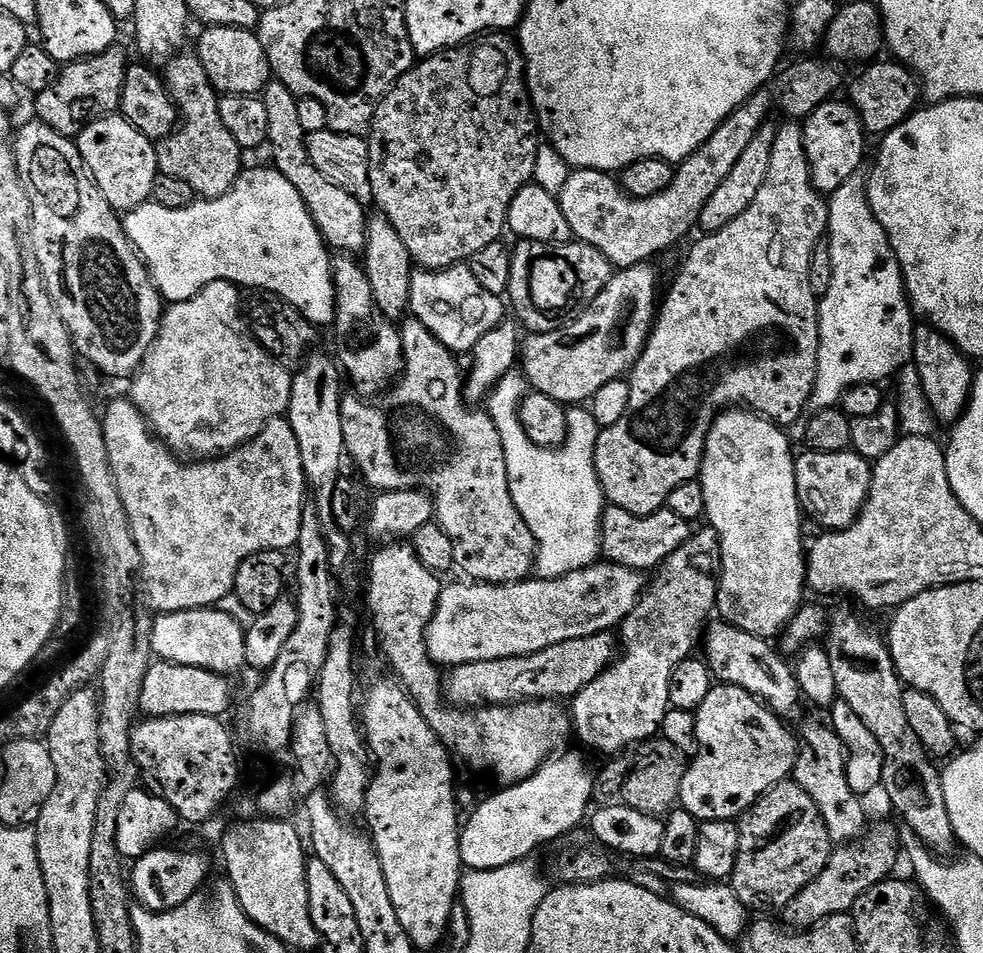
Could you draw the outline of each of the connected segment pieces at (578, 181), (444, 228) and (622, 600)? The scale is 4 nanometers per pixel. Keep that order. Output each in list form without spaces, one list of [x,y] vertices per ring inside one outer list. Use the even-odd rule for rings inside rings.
[[[800,58],[797,64],[790,65],[788,69],[785,67],[771,83],[758,89],[750,98],[746,98],[746,102],[742,102],[738,110],[731,112],[722,122],[722,126],[718,126],[718,130],[714,130],[714,134],[710,134],[710,138],[702,146],[698,146],[694,155],[689,156],[676,168],[676,177],[670,182],[670,186],[666,186],[662,194],[654,194],[654,198],[632,198],[621,188],[619,179],[607,172],[589,168],[573,170],[570,178],[566,178],[566,186],[562,186],[558,197],[562,214],[570,226],[573,237],[579,243],[594,246],[594,250],[606,254],[606,258],[616,270],[655,261],[654,258],[659,252],[674,247],[691,228],[695,229],[699,225],[702,206],[710,202],[710,197],[714,195],[714,190],[718,190],[718,186],[722,186],[726,174],[734,170],[734,165],[738,158],[742,158],[746,146],[750,146],[754,134],[758,134],[760,127],[769,123],[771,116],[768,115],[775,110],[776,100],[780,100],[780,108],[788,115],[785,117],[789,121],[803,122],[807,116],[814,114],[814,110],[818,110],[818,106],[822,106],[839,93],[836,91],[844,84],[844,76],[839,72],[841,69],[831,59],[812,59],[816,58]]]
[[[485,34],[475,40],[468,41],[466,44],[461,44],[459,48],[445,48],[444,51],[436,52],[433,56],[423,57],[419,62],[413,64],[411,70],[406,74],[402,74],[402,78],[398,78],[395,86],[380,100],[380,104],[376,107],[376,112],[372,116],[372,126],[367,133],[366,139],[368,141],[368,153],[370,154],[370,196],[376,199],[376,204],[380,207],[377,208],[379,215],[387,218],[390,226],[394,226],[394,230],[398,230],[398,234],[402,237],[402,243],[406,246],[406,250],[410,250],[410,258],[412,259],[413,265],[417,269],[430,272],[441,272],[444,268],[454,268],[463,265],[471,256],[478,254],[478,250],[483,250],[485,246],[490,246],[490,242],[499,240],[505,235],[508,226],[508,211],[510,210],[510,202],[514,198],[514,194],[518,194],[518,190],[522,190],[527,184],[533,183],[534,158],[538,158],[542,136],[538,131],[536,112],[532,108],[531,100],[528,98],[528,81],[524,78],[524,55],[520,52],[519,43],[508,34]]]
[[[597,562],[553,580],[529,578],[516,584],[463,583],[441,587],[436,612],[424,629],[428,656],[438,666],[448,664],[449,669],[470,662],[490,662],[498,658],[534,654],[538,650],[546,650],[546,646],[570,642],[570,638],[590,638],[590,634],[612,632],[624,623],[646,591],[645,573],[611,562]]]

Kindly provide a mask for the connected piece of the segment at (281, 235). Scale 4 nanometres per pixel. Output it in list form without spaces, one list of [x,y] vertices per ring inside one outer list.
[[[275,166],[267,167],[241,171],[231,190],[217,200],[200,198],[182,210],[170,210],[155,202],[138,206],[123,217],[128,240],[148,268],[148,277],[168,304],[186,302],[210,282],[225,280],[244,290],[273,292],[297,308],[311,324],[335,325],[333,253],[324,243],[318,226],[314,226],[314,218],[310,218],[302,194],[294,190],[294,182],[289,182]]]

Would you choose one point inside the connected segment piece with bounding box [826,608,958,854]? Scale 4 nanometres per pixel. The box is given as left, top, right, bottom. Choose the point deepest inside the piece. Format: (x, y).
(866, 677)

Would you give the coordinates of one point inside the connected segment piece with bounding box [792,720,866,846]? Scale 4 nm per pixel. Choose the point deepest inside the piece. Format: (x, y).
(820, 769)

